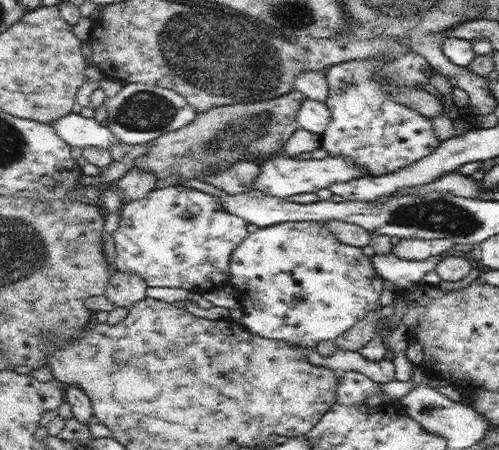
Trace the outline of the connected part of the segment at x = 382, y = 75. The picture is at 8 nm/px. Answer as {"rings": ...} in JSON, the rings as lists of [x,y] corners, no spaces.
{"rings":[[[405,51],[395,59],[369,57],[329,67],[325,75],[325,109],[331,111],[331,119],[321,135],[321,147],[329,153],[327,157],[351,159],[357,167],[365,169],[367,175],[383,177],[433,153],[433,149],[437,149],[441,143],[435,139],[431,119],[405,105],[399,105],[389,97],[395,89],[415,89],[421,83],[427,85],[431,71],[433,69],[425,63],[425,59],[411,51]]]}

